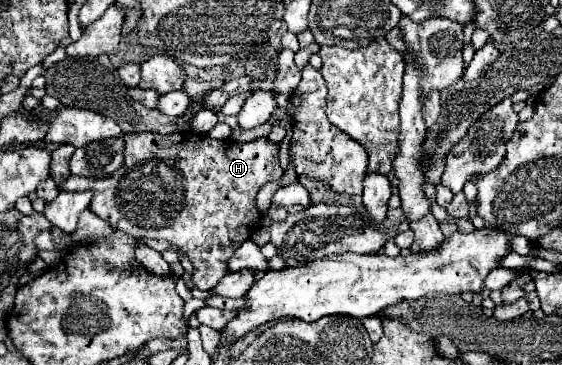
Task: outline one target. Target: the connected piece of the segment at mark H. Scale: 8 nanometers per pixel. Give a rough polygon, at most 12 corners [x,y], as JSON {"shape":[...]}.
{"shape":[[123,134],[109,178],[69,176],[131,238],[213,288],[259,230],[277,144]]}

